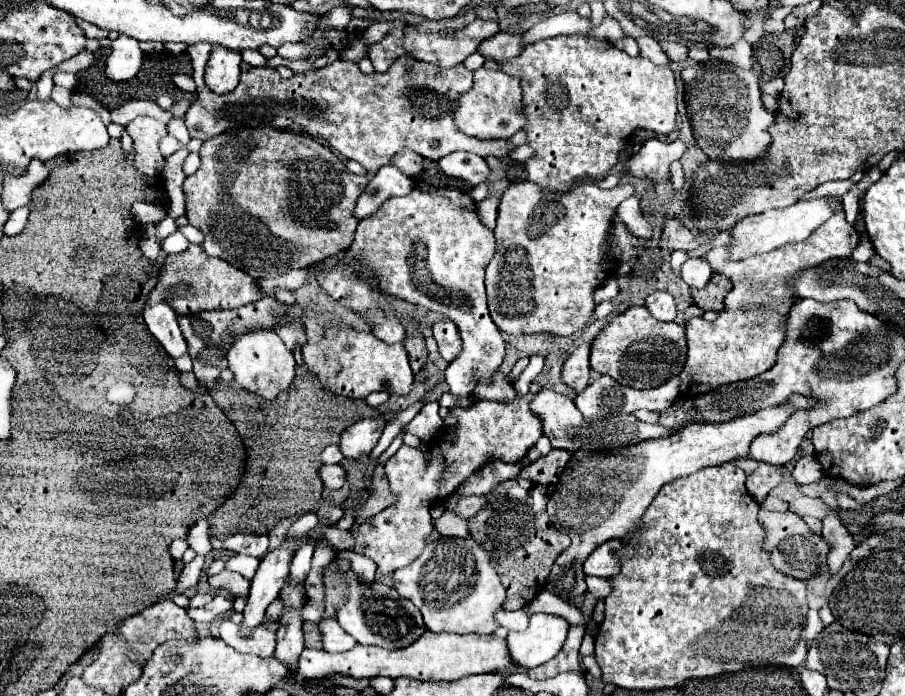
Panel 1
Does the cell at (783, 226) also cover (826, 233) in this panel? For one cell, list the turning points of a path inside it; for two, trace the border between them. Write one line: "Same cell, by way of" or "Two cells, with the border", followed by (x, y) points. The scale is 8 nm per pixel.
Two cells, with the border (740, 259), (771, 252), (771, 250), (776, 250), (778, 247), (788, 243), (805, 241), (821, 224), (824, 224), (832, 217), (835, 213), (835, 206)

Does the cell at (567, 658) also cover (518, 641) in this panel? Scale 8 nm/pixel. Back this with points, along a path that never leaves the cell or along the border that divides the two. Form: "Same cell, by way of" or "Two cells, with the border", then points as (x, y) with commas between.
Two cells, with the border (529, 669), (545, 664), (545, 662), (554, 658), (561, 651), (567, 639), (570, 626)

